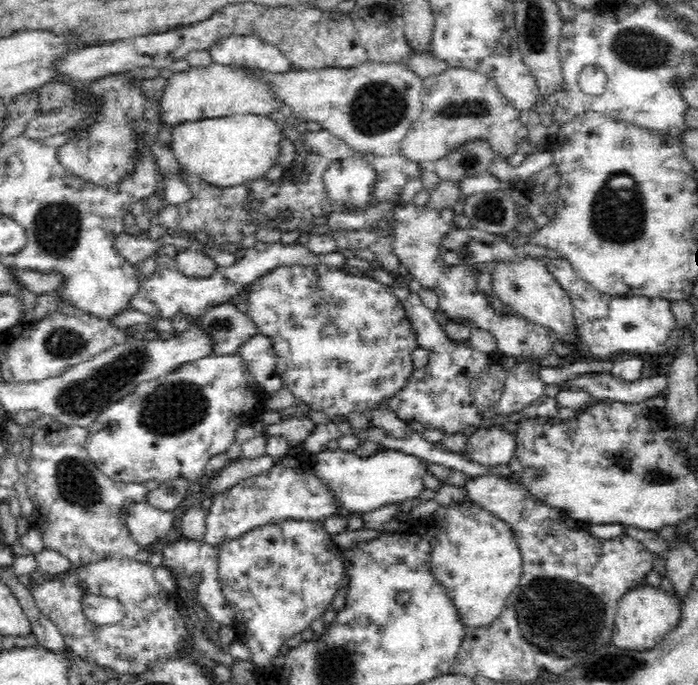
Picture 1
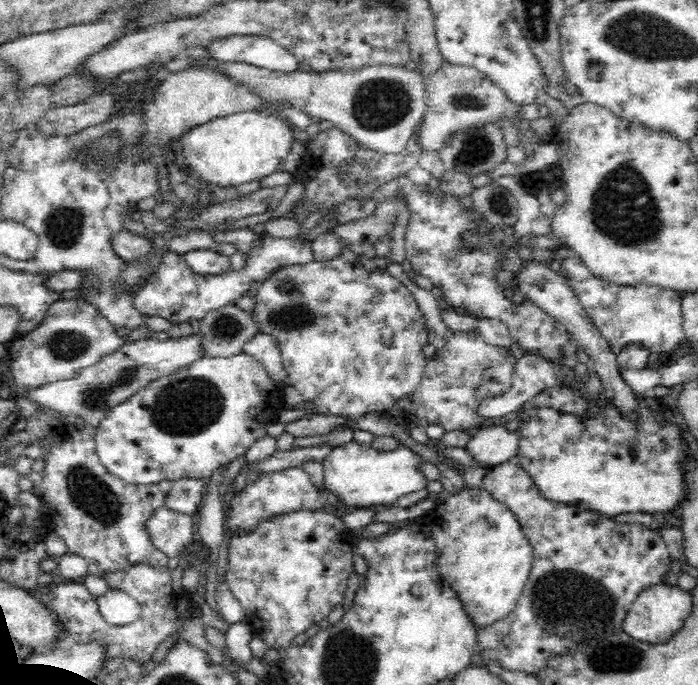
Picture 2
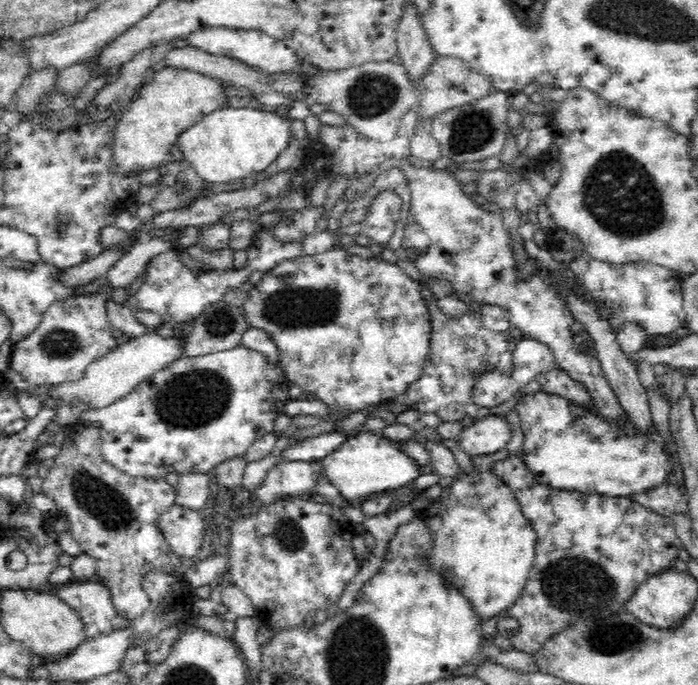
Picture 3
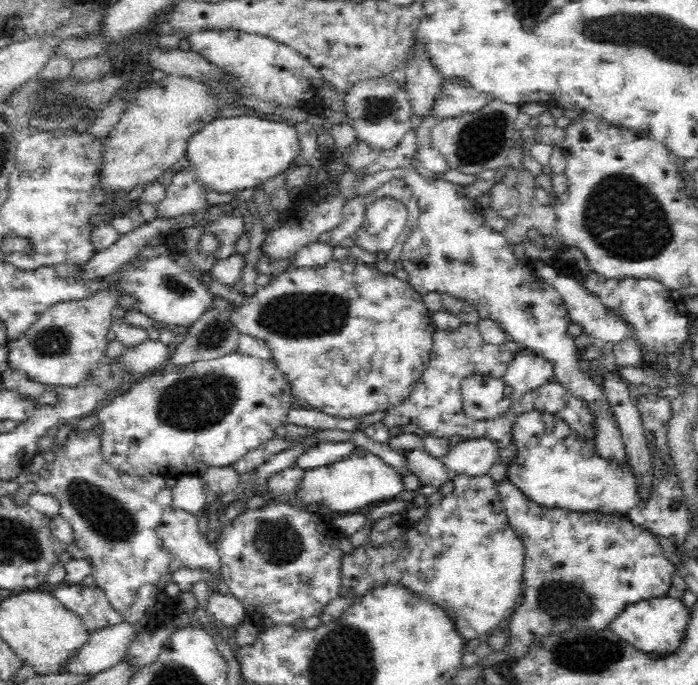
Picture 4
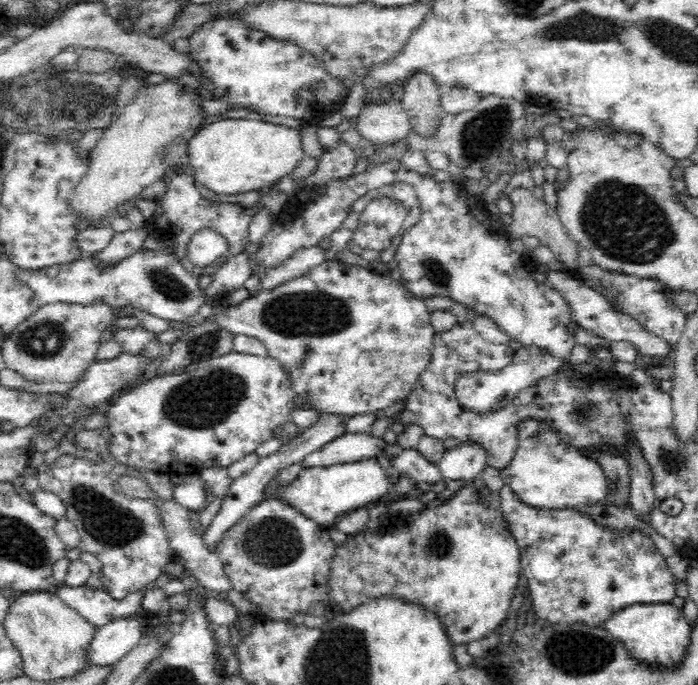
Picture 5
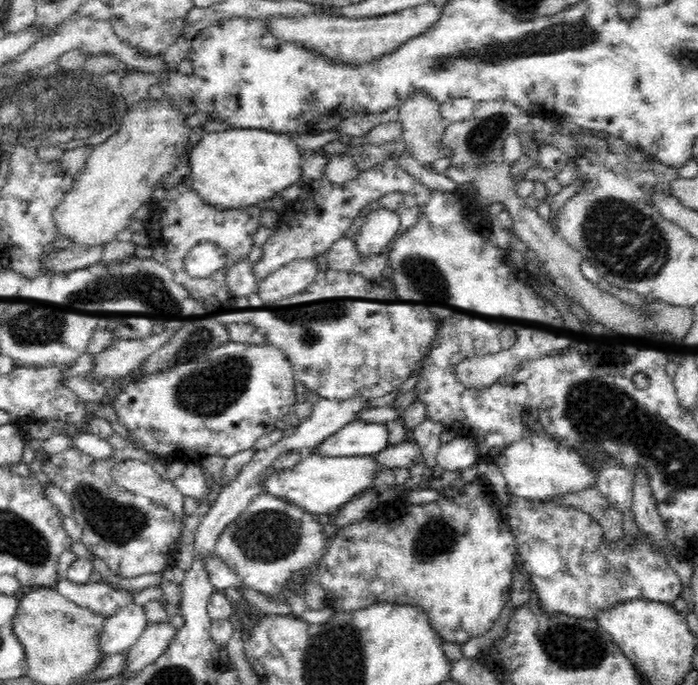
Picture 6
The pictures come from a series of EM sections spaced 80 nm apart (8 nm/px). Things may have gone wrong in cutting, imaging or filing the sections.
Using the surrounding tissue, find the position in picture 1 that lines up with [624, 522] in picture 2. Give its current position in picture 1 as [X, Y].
[610, 532]

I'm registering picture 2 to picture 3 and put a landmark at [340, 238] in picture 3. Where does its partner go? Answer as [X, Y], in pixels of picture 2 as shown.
[342, 248]

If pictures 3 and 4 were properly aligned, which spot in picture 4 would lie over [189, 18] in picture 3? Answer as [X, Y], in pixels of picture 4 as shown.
[198, 23]

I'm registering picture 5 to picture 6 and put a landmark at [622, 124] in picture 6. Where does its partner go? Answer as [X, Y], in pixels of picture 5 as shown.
[623, 114]

